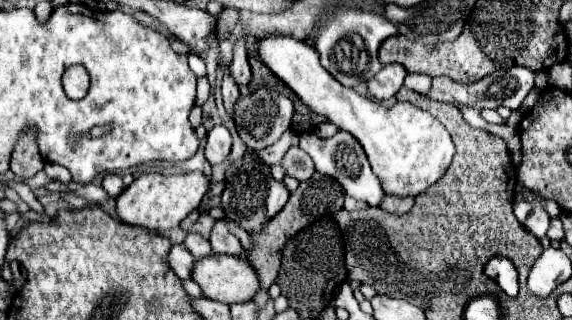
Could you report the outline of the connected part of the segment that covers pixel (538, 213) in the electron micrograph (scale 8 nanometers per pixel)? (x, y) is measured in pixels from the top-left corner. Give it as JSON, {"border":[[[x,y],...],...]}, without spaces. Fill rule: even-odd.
{"border":[[[536,203],[536,205],[532,207],[532,211],[530,211],[524,227],[526,227],[534,237],[538,237],[538,239],[542,239],[542,237],[546,235],[548,227],[550,227],[550,215],[546,213],[546,209],[544,209],[540,203]]]}

